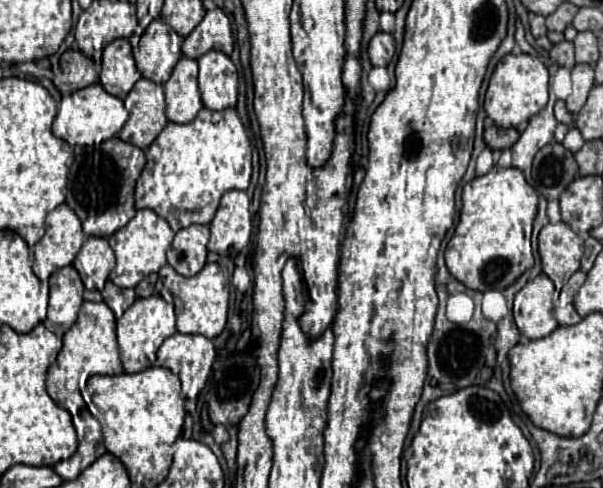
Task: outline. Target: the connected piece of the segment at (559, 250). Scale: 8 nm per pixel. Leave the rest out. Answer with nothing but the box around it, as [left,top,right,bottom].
[538,222,584,290]

